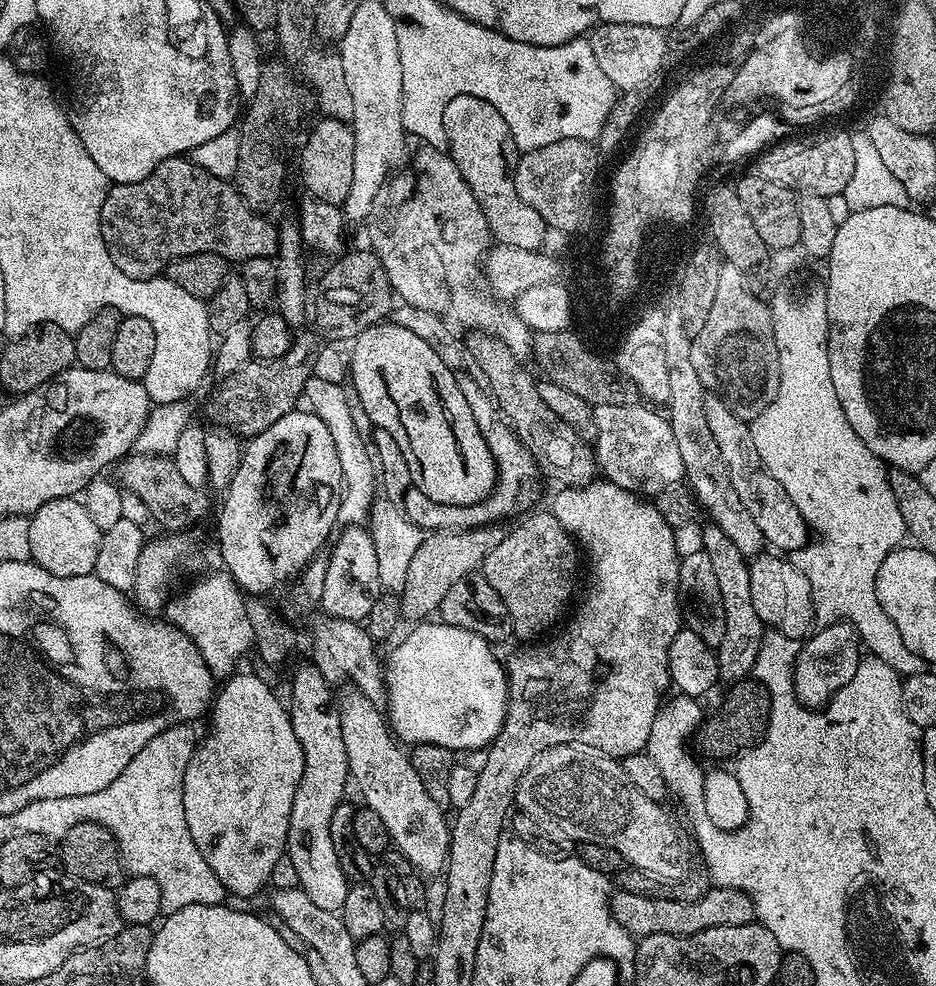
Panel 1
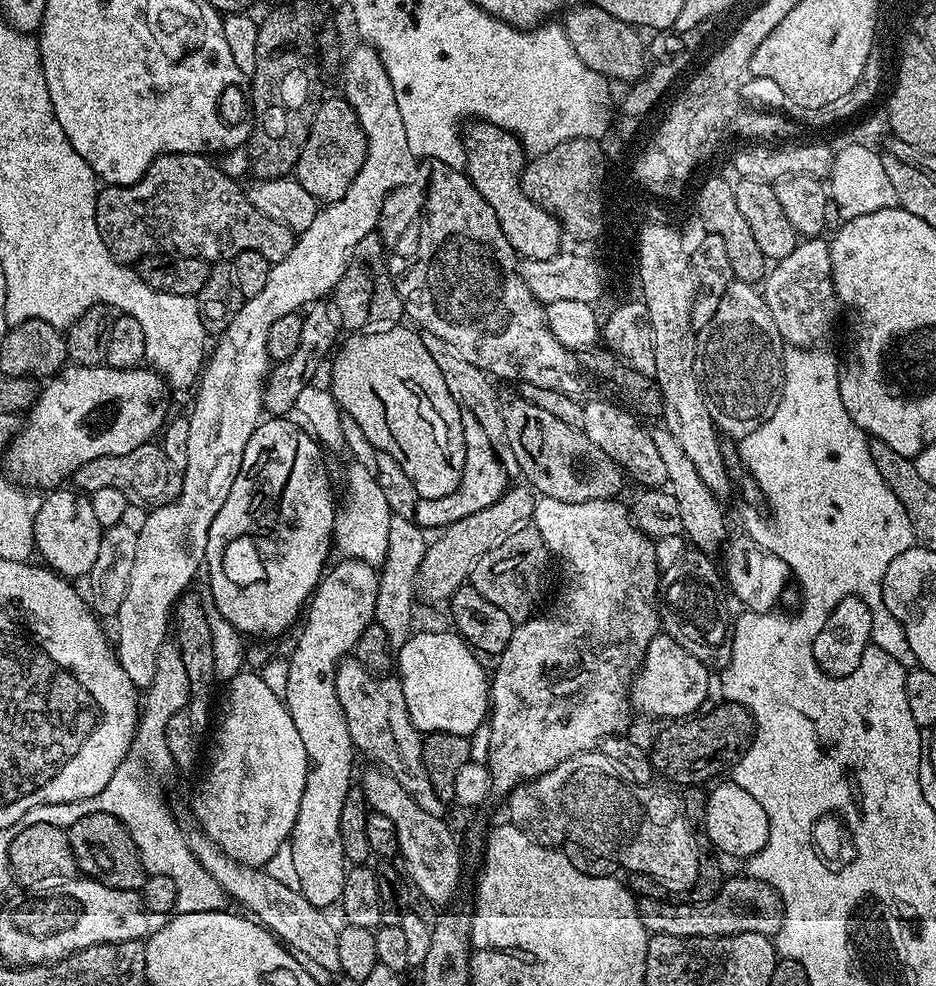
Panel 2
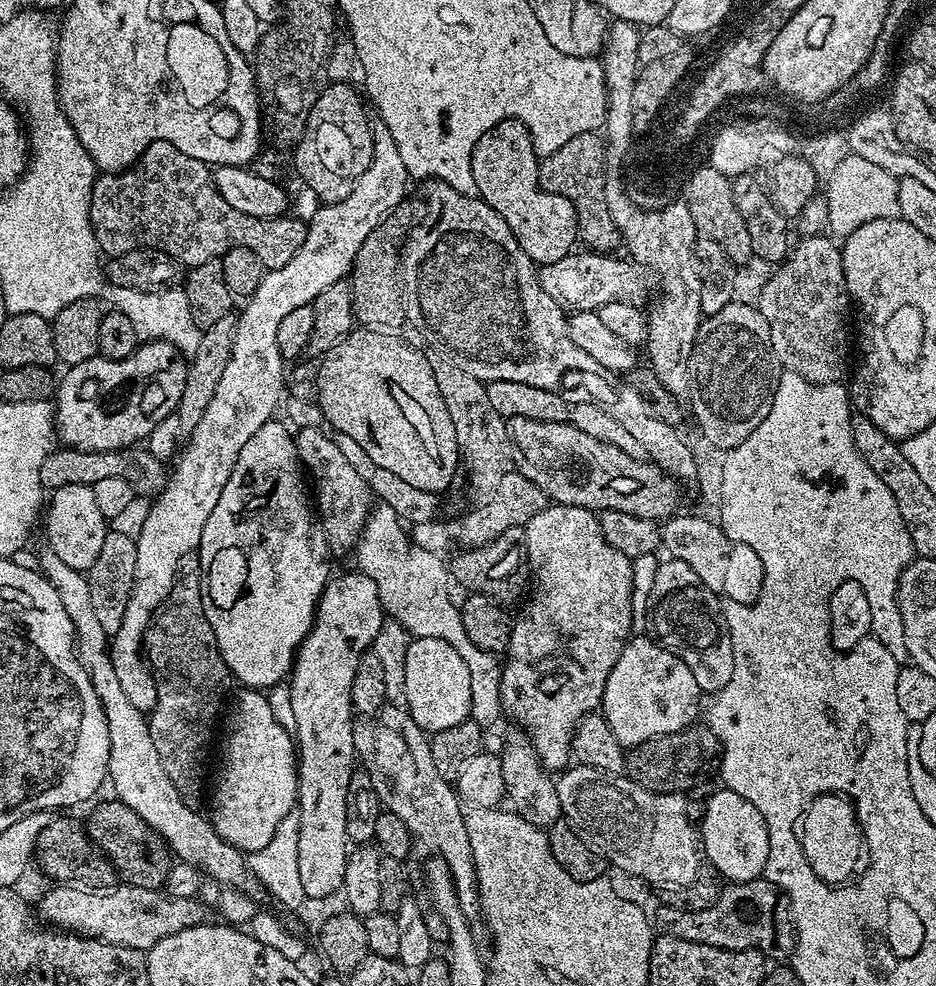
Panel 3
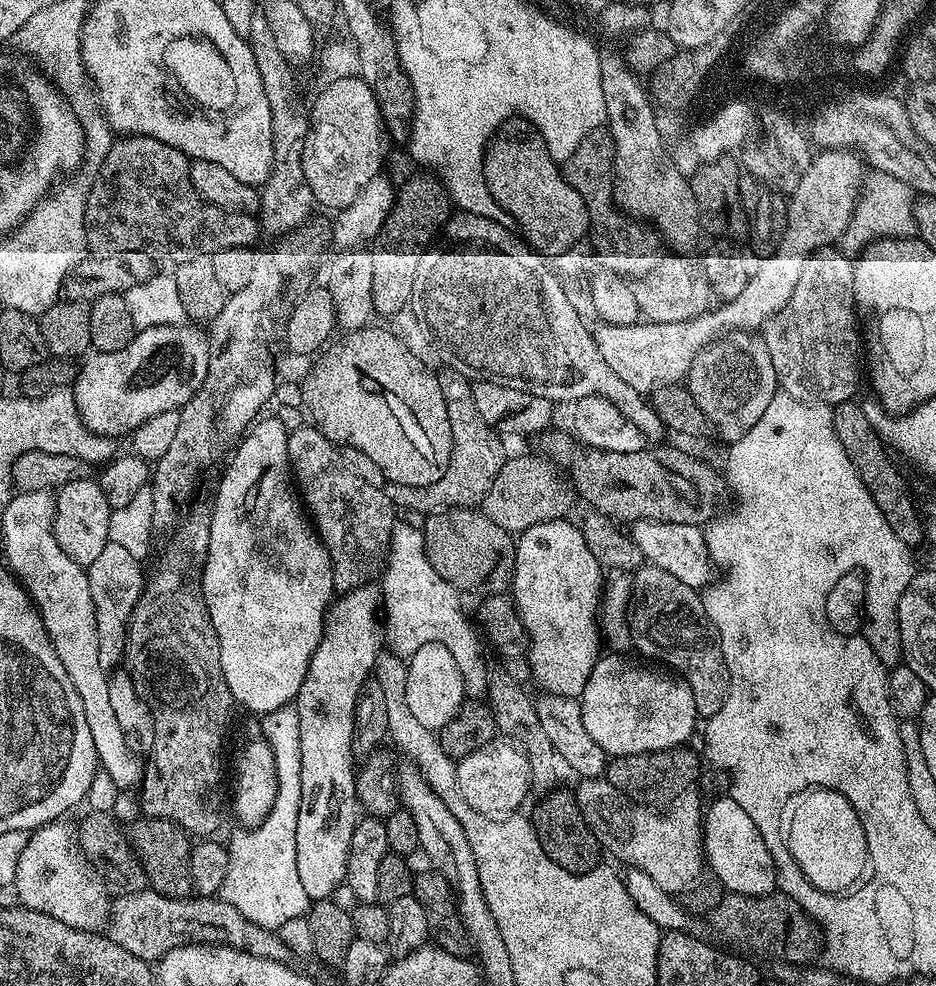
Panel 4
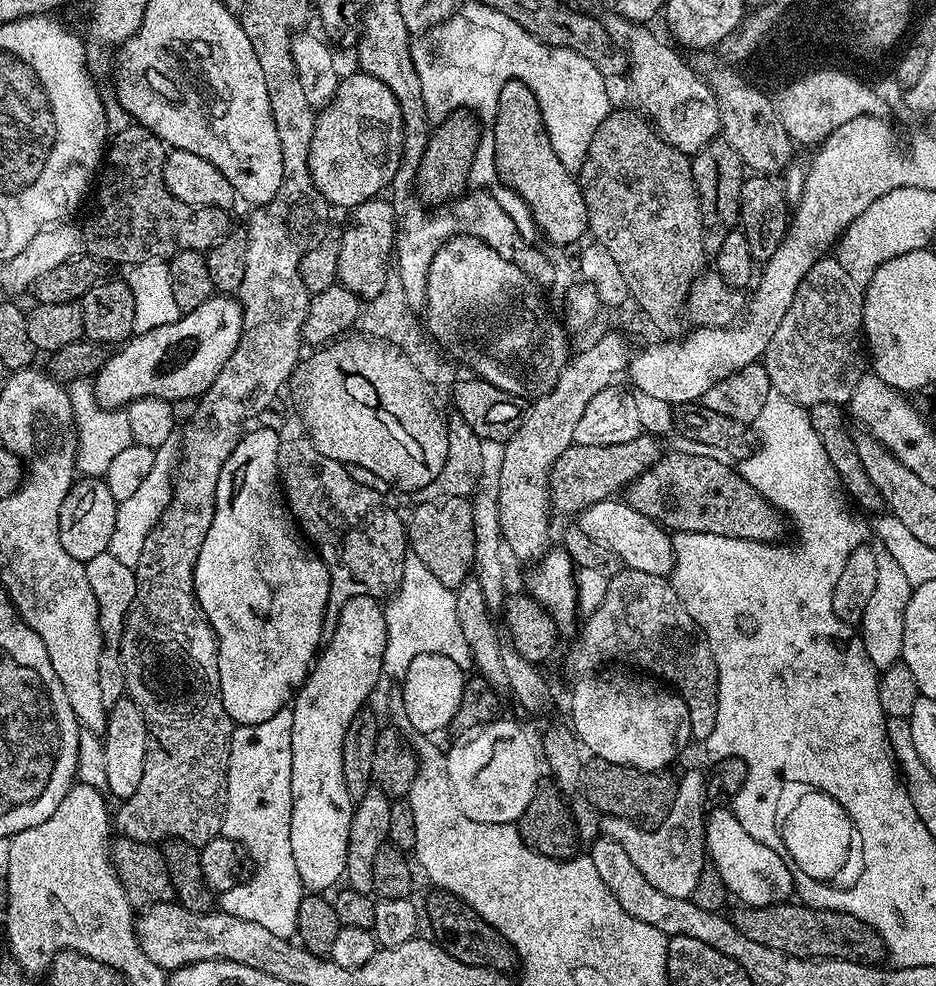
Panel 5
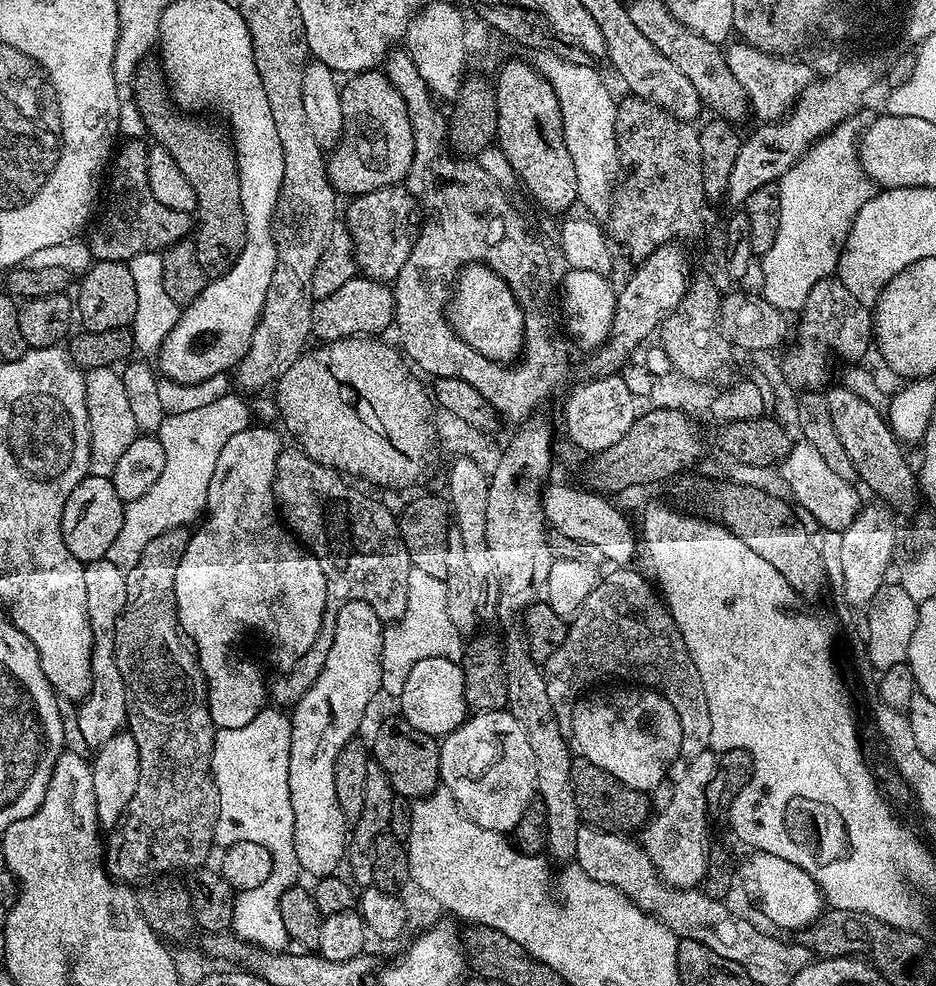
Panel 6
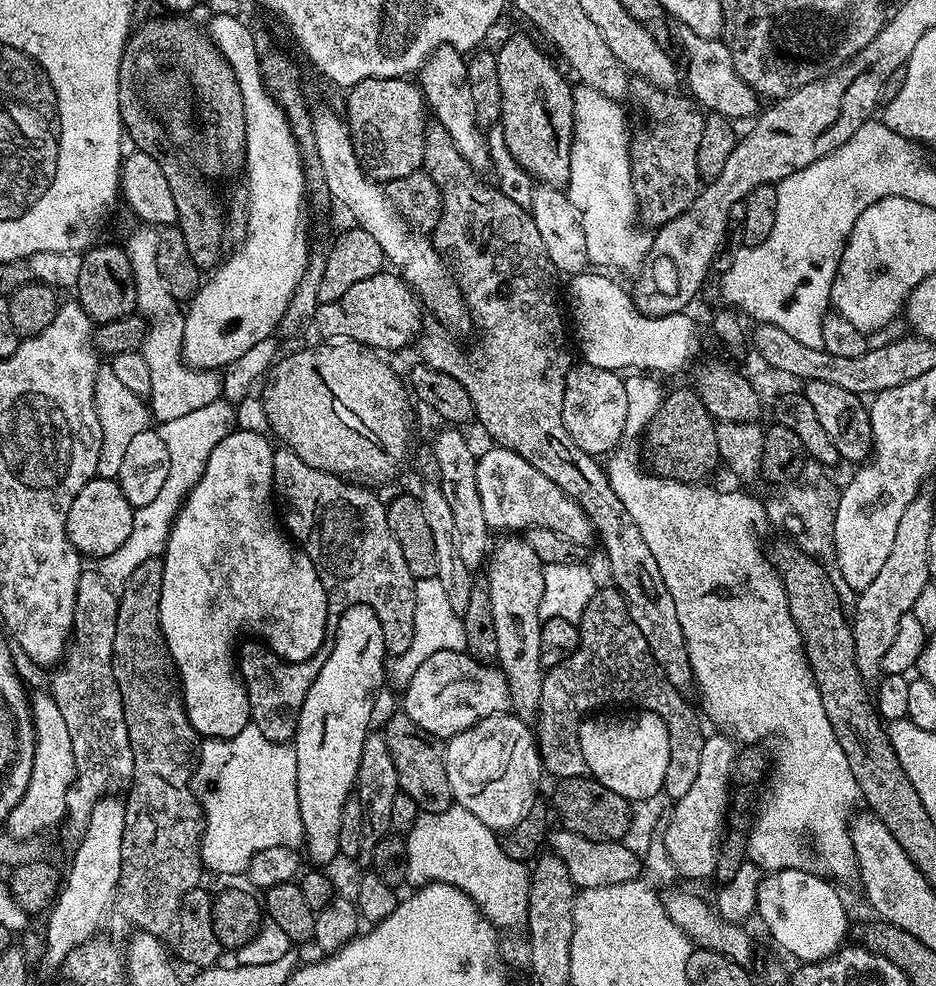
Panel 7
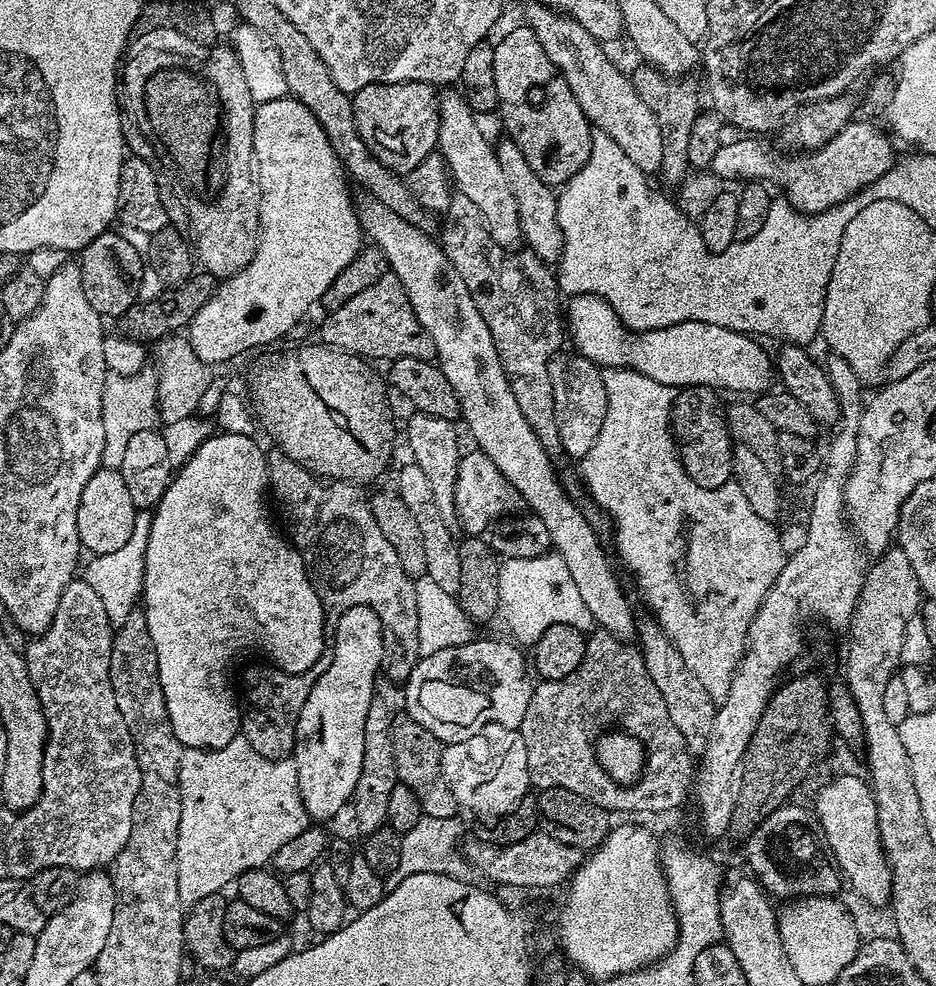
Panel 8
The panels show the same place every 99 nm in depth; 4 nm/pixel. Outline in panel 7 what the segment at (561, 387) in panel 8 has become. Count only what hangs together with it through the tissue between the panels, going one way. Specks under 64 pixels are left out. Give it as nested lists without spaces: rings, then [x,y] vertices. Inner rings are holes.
[[[583,362],[573,363],[572,369],[566,374],[562,394],[562,422],[579,448],[597,458],[611,453],[623,441],[620,439],[625,439],[627,413],[626,390],[620,372],[602,370]]]

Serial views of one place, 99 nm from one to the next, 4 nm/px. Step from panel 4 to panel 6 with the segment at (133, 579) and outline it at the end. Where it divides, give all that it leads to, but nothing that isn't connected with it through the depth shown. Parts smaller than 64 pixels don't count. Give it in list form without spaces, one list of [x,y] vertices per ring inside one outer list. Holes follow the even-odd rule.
[[[106,558],[85,564],[86,610],[92,631],[92,685],[85,700],[79,701],[76,728],[92,750],[98,749],[125,727],[128,718],[126,686],[116,665],[116,631],[126,606],[126,572]]]

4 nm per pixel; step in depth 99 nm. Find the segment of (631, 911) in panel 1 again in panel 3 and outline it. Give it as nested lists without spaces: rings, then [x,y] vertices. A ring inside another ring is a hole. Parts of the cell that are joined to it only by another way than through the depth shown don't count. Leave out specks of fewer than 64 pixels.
[[[766,879],[751,880],[750,882],[738,882],[737,884],[728,882],[723,885],[718,894],[718,898],[710,906],[706,906],[702,910],[690,910],[686,906],[663,906],[654,912],[654,924],[663,935],[673,936],[674,938],[682,938],[686,942],[694,942],[695,944],[705,944],[706,946],[718,946],[722,950],[750,950],[751,948],[758,948],[764,953],[765,957],[774,959],[776,962],[784,962],[792,955],[792,951],[796,949],[796,926],[792,918],[792,903],[788,901],[788,896],[778,887],[777,884],[771,884]]]

